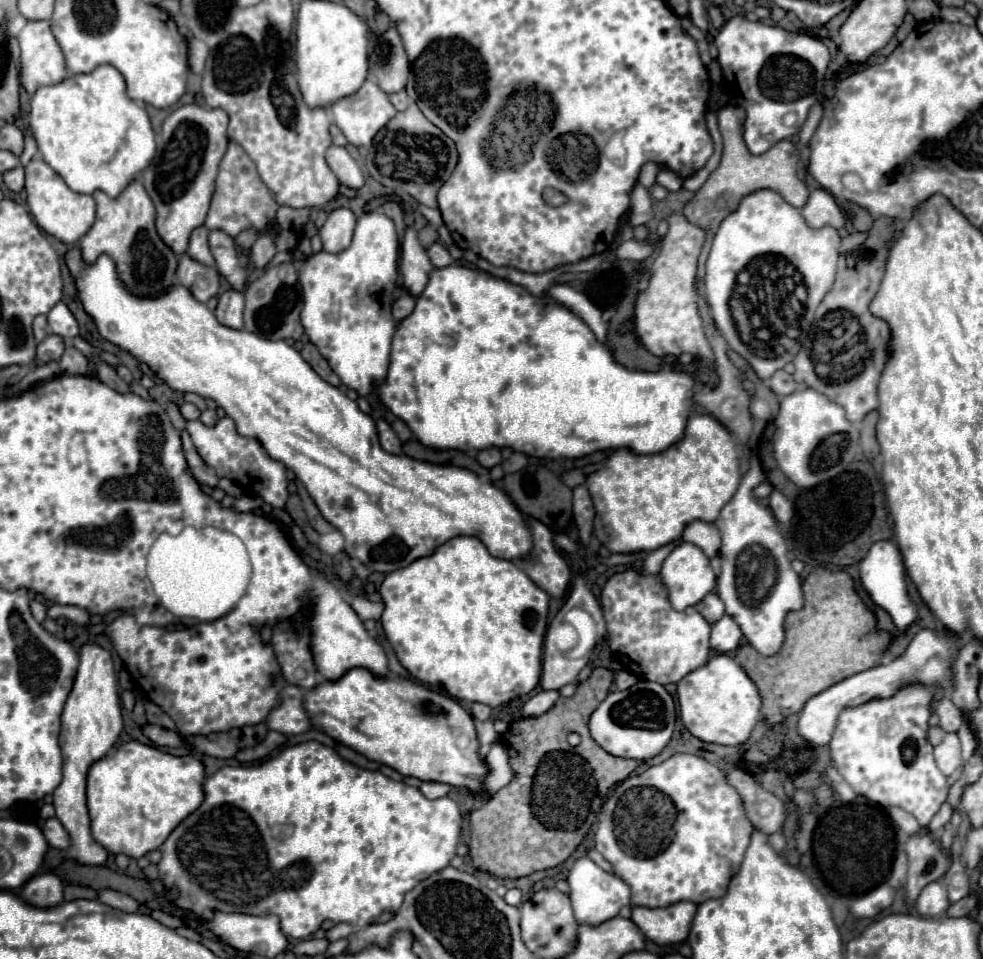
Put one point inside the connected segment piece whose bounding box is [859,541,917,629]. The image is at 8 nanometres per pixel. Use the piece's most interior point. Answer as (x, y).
(882, 572)

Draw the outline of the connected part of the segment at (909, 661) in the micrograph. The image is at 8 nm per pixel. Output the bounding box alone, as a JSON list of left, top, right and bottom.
[797,629,959,747]

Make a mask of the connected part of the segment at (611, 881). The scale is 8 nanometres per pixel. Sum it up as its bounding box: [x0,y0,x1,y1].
[567,857,629,925]

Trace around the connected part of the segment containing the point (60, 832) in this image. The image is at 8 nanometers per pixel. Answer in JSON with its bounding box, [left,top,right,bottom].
[43,817,69,849]

